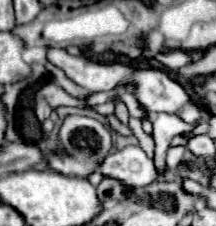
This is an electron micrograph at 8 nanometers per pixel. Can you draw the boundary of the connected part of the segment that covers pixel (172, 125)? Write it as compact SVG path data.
M158 112L152 116L152 126L154 126L154 144L156 144L156 156L154 156L154 164L162 166L162 170L166 170L166 152L170 146L170 140L174 136L192 132L196 128L196 124L186 124L182 118L178 118L176 114L166 114L166 112Z

